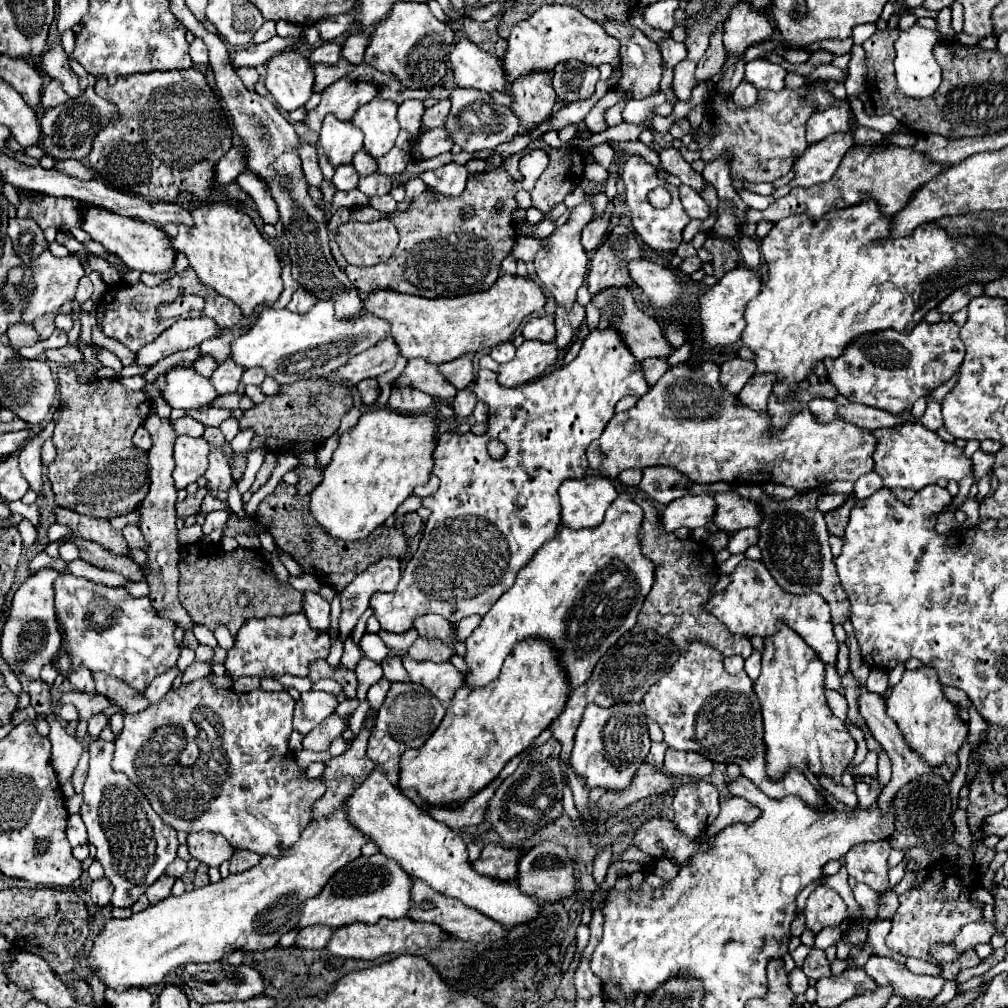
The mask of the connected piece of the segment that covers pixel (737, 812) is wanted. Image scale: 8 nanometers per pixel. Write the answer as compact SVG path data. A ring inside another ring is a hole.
M730 796L720 804L720 814L716 816L716 820L710 826L707 826L706 832L708 836L713 836L720 830L724 830L732 824L738 824L738 822L752 824L758 816L760 816L760 810L756 806L752 806L748 800Z

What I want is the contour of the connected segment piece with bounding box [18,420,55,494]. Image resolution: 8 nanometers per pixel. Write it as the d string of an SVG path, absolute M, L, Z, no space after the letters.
M54 420L48 423L48 426L32 440L28 440L28 444L18 452L18 460L20 460L20 472L22 476L28 480L30 490L34 490L36 494L42 492L42 462L40 462L40 446L46 438L53 435L55 428Z

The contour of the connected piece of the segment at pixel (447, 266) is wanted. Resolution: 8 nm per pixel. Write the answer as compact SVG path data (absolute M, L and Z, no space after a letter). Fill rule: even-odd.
M504 168L474 174L468 178L466 190L460 196L450 198L450 208L444 208L444 196L440 200L440 194L434 194L434 200L430 200L426 192L414 198L406 212L396 210L392 214L400 244L396 252L378 266L358 268L342 264L342 254L334 238L330 238L332 256L348 274L350 282L364 294L374 290L394 290L424 298L442 298L488 290L496 282L500 262L510 254L516 238L516 232L510 230L510 216L514 210L508 208L508 180L510 176ZM500 202L506 202L506 208L496 208ZM464 206L474 208L474 214L466 220L462 218Z

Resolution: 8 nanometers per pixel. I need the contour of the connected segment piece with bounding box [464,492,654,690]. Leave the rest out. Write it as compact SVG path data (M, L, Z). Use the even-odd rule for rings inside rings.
M620 492L614 504L606 510L604 522L600 526L586 530L572 530L564 526L556 534L556 538L544 544L530 560L530 564L520 570L514 586L498 598L498 602L482 618L474 634L468 636L468 654L464 660L468 666L472 666L472 672L464 676L464 682L472 688L490 684L492 680L496 680L506 654L510 654L516 642L530 636L540 636L554 642L554 646L558 648L560 662L564 664L564 670L568 674L570 688L574 690L582 686L590 678L600 656L604 656L604 652L608 652L608 648L636 624L636 616L642 608L642 602L652 588L654 562L648 560L640 550L640 526L642 508L634 500L630 500L628 492Z

